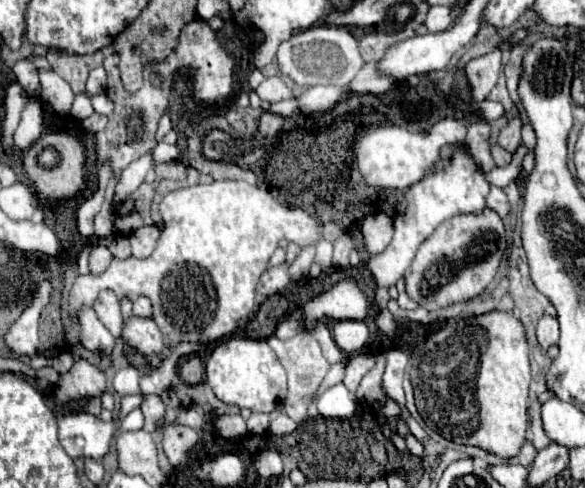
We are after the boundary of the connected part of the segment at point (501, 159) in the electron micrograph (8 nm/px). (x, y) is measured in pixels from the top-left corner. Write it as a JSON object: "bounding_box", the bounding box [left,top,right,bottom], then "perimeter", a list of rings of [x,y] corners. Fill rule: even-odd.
{"bounding_box":[492,145,512,167],"perimeter":[[[492,145],[492,157],[494,157],[494,161],[496,161],[498,167],[506,167],[510,163],[510,159],[512,159],[510,151],[506,151],[506,149],[498,147],[498,145]]]}

